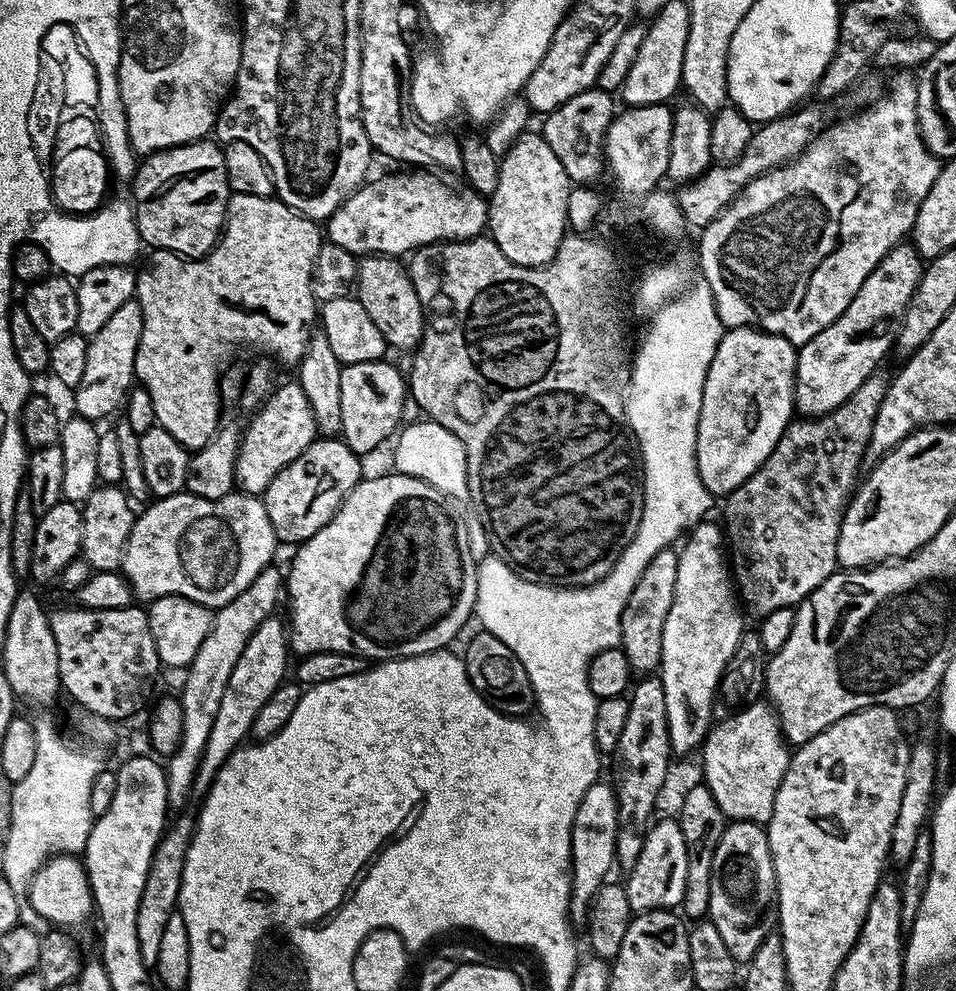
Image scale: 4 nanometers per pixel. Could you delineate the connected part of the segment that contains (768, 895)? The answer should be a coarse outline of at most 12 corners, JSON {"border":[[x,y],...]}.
{"border":[[761,825],[714,850],[707,919],[737,962],[770,935],[776,875]]}

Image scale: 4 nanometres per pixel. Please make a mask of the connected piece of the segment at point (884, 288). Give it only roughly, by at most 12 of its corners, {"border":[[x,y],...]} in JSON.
{"border":[[901,242],[799,345],[801,417],[846,402],[893,351],[924,272]]}

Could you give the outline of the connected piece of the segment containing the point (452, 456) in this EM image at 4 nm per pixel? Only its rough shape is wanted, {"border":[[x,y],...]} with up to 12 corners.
{"border":[[427,418],[399,429],[401,476],[471,505],[466,450]]}

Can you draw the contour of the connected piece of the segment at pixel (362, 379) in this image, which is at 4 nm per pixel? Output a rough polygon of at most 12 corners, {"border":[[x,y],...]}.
{"border":[[387,359],[342,367],[340,436],[367,457],[397,435],[406,376]]}

